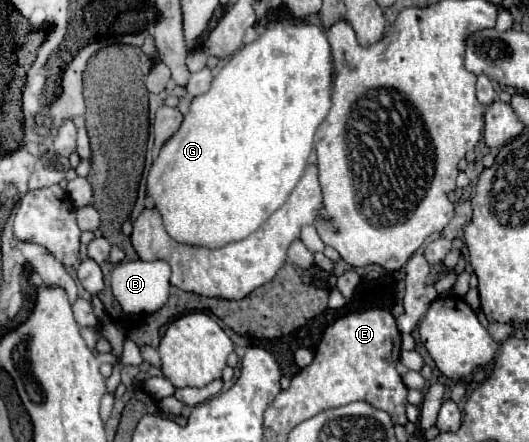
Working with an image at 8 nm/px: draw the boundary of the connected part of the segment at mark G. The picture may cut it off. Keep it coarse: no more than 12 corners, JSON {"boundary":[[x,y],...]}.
{"boundary":[[273,22],[147,176],[179,244],[253,234],[331,108],[313,22]]}

